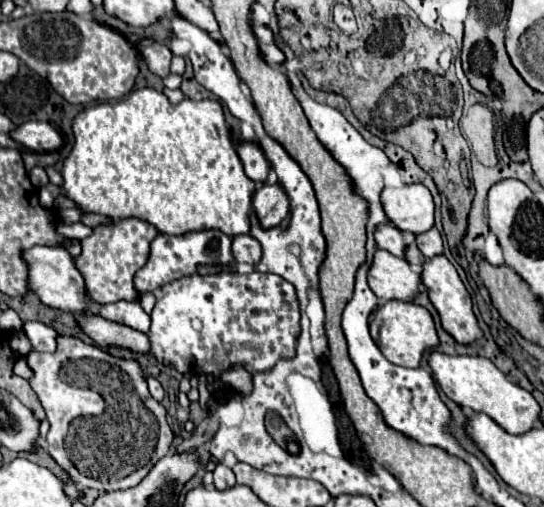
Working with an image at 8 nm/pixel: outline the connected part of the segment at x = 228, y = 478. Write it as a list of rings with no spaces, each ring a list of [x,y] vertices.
[[[217,463],[215,471],[213,471],[213,477],[215,477],[215,487],[217,489],[231,489],[235,485],[235,475],[229,467],[225,467],[223,463]]]

